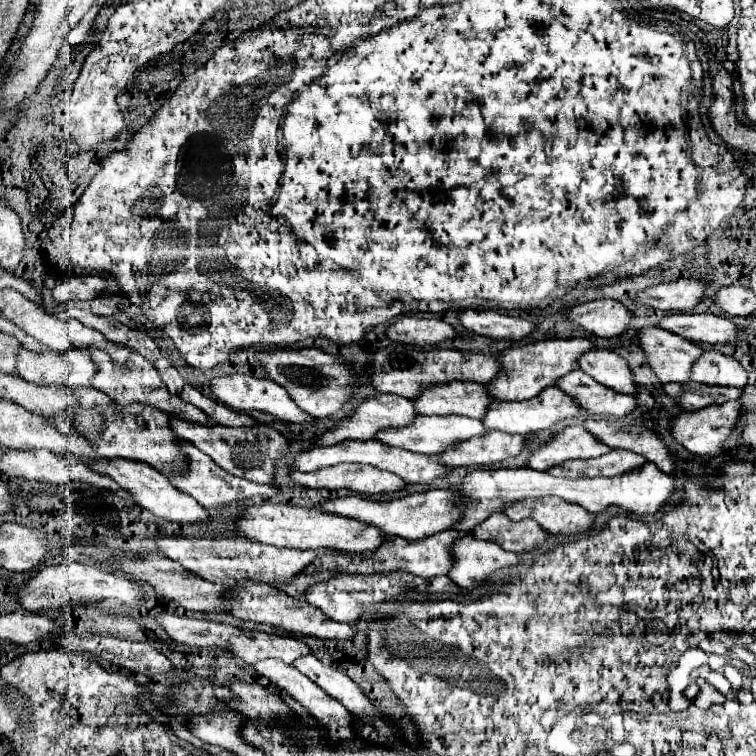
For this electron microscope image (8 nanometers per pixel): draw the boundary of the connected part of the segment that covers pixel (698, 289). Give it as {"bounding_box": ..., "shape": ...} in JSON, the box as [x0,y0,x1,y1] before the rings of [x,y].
{"bounding_box":[634,278,708,312],"shape":[[[678,278],[668,284],[656,284],[656,286],[644,290],[634,300],[640,304],[646,304],[648,308],[656,308],[656,310],[688,312],[698,302],[702,302],[706,290],[708,290],[708,284],[704,280]]]}

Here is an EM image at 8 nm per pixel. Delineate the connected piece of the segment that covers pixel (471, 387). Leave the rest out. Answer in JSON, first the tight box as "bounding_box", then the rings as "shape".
{"bounding_box":[416,382,496,420],"shape":[[[450,382],[426,388],[416,398],[418,414],[426,416],[468,416],[482,420],[486,410],[494,406],[496,398],[482,384],[474,382]]]}

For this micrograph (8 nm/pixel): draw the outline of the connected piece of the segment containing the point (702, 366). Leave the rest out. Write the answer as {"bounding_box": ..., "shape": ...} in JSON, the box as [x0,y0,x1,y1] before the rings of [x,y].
{"bounding_box":[692,348,748,388],"shape":[[[710,348],[694,364],[692,380],[700,384],[708,384],[708,386],[744,388],[748,384],[748,372],[736,358]]]}

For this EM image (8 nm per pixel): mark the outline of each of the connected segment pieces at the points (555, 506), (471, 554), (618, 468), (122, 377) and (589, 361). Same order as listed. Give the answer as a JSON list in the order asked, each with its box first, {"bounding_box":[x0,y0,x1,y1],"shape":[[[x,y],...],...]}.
[{"bounding_box":[506,498,594,534],"shape":[[[530,498],[506,508],[510,520],[536,520],[550,534],[582,534],[594,526],[594,516],[562,498]]]},{"bounding_box":[448,538,520,590],"shape":[[[460,538],[452,546],[454,566],[448,572],[452,582],[458,586],[472,590],[484,586],[490,580],[490,574],[502,568],[512,568],[520,564],[518,554],[502,550],[502,546],[478,538]]]},{"bounding_box":[550,450,646,476],"shape":[[[614,450],[600,458],[590,460],[570,460],[554,466],[550,474],[554,476],[618,476],[630,470],[638,470],[646,464],[646,458],[630,450]]]},{"bounding_box":[92,350,214,426],"shape":[[[94,350],[92,352],[92,360],[94,364],[100,368],[98,374],[92,378],[92,384],[94,388],[106,392],[114,402],[118,402],[120,406],[132,406],[132,404],[144,404],[144,406],[154,406],[156,410],[164,410],[166,414],[178,414],[180,418],[190,418],[190,422],[206,422],[208,426],[214,426],[214,422],[210,418],[206,418],[206,414],[202,414],[202,410],[198,410],[196,406],[192,404],[186,404],[182,402],[178,396],[172,396],[166,386],[160,382],[158,378],[158,372],[156,368],[140,354],[132,354],[130,360],[124,364],[124,366],[114,366],[110,356],[100,352],[100,350]]]},{"bounding_box":[580,350,636,394],"shape":[[[592,350],[580,358],[580,368],[596,382],[620,392],[636,394],[634,374],[628,362],[614,350]]]}]

